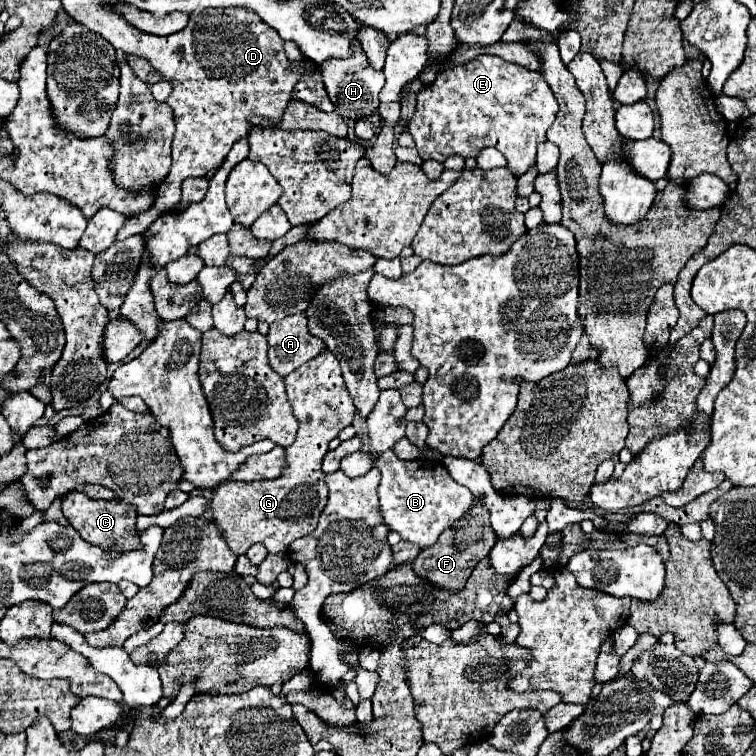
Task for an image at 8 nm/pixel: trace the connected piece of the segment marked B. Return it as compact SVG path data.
M393 389L381 391L375 409L367 417L369 455L373 457L375 467L381 471L381 483L377 495L379 495L383 523L391 531L397 531L403 541L427 549L437 541L437 537L445 529L449 529L471 509L473 495L467 487L451 479L443 463L429 459L429 468L427 468L423 466L423 461L403 461L393 453L393 445L397 443L397 439L405 437L405 425L407 425L405 413L407 407L401 403L399 391Z

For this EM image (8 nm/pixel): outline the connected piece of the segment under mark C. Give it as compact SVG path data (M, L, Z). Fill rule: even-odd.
M71 491L61 497L61 511L89 543L95 543L103 549L139 549L139 533L135 529L137 511L123 501L93 501L79 491Z

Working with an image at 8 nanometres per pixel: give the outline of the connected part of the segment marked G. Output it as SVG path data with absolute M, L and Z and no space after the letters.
M323 349L317 357L297 367L285 377L289 403L299 419L297 439L285 449L287 469L275 481L227 481L213 493L209 511L221 537L235 555L243 555L253 543L265 545L269 553L285 553L289 545L309 535L317 527L317 519L327 503L327 487L323 483L321 461L327 445L341 429L351 425L355 405L343 383L337 357Z

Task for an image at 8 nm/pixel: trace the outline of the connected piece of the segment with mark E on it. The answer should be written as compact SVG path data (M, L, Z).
M481 55L473 59L473 63L445 69L433 83L419 91L417 109L413 119L407 123L407 131L413 135L415 147L419 149L419 155L425 161L435 159L443 163L449 155L477 157L481 149L495 147L505 155L507 167L517 177L535 165L535 149L539 143L545 141L545 133L555 121L557 109L557 101L549 85L541 79L541 73L517 63L503 61L495 55Z

